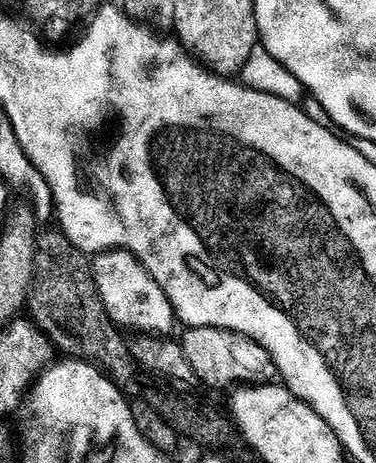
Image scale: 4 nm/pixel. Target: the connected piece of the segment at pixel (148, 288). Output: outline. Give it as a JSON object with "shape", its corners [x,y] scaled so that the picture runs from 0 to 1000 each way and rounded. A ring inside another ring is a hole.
{"shape":[[[293,538],[250,549],[245,559],[247,570],[239,566],[231,577],[234,596],[290,698],[335,717],[375,715],[364,719],[386,728],[449,719],[465,700],[460,663],[426,618],[375,579],[354,551],[319,538]]]}

